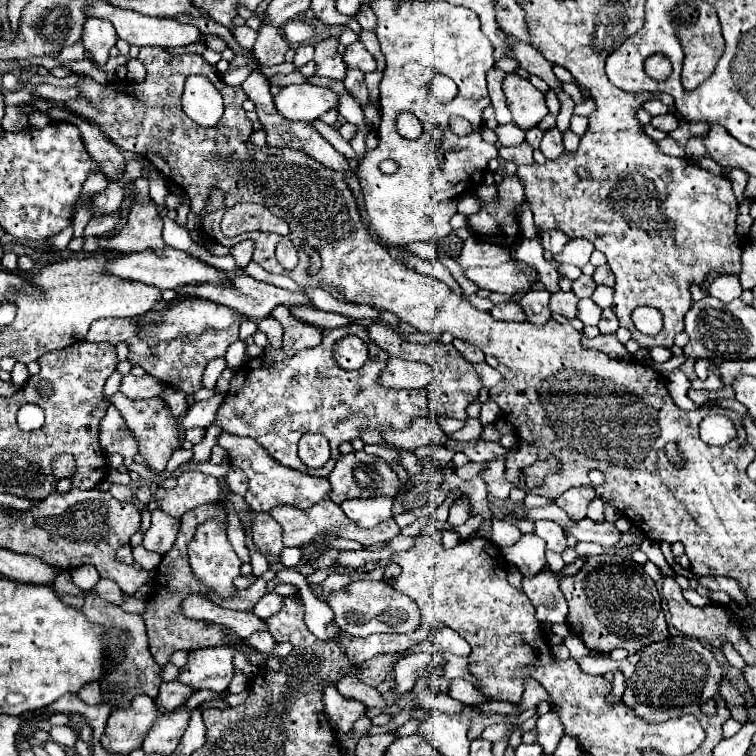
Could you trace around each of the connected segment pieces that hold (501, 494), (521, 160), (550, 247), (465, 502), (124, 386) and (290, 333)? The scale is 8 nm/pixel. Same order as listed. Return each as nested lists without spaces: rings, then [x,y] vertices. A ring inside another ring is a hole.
[[[505,456],[497,458],[497,466],[483,468],[479,472],[479,476],[483,476],[483,480],[487,482],[489,496],[493,496],[493,498],[507,498],[509,492],[513,490],[513,484],[509,484],[509,480],[505,480]]]
[[[519,144],[513,147],[501,147],[498,149],[499,156],[505,160],[519,164],[533,164],[533,148],[529,144]]]
[[[547,230],[547,232],[541,234],[541,244],[551,254],[559,254],[569,240],[571,238],[565,232],[561,232],[561,230]]]
[[[466,495],[463,499],[456,501],[449,510],[448,523],[452,526],[458,526],[464,524],[470,515],[467,512],[467,508],[470,506],[470,502]]]
[[[127,374],[121,382],[121,392],[125,392],[125,396],[133,398],[133,400],[139,400],[139,398],[153,398],[153,396],[161,396],[163,390],[167,388],[167,384],[155,376],[133,376],[133,374]]]
[[[279,304],[271,316],[275,320],[281,322],[281,326],[285,328],[285,338],[283,338],[283,352],[291,358],[295,356],[299,350],[305,350],[305,348],[313,348],[321,342],[321,332],[319,328],[313,328],[311,324],[303,324],[299,320],[295,320],[291,314],[289,314],[289,308]]]

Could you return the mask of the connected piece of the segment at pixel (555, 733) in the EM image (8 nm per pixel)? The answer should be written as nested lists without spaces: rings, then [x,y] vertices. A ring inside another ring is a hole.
[[[547,712],[537,720],[537,742],[543,746],[543,754],[553,754],[561,736],[565,734],[561,728],[561,720],[555,712]]]

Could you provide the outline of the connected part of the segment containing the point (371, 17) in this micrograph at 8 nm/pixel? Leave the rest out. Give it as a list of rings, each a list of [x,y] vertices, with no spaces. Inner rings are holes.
[[[361,6],[359,10],[359,24],[363,30],[375,30],[377,26],[377,20],[375,20],[375,14],[369,6]]]

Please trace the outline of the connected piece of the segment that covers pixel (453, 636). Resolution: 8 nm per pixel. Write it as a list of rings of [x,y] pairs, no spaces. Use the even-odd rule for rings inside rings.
[[[443,628],[435,634],[435,642],[439,644],[439,648],[443,652],[449,652],[449,654],[455,654],[455,656],[461,656],[461,658],[469,658],[471,654],[471,646],[451,628]]]

